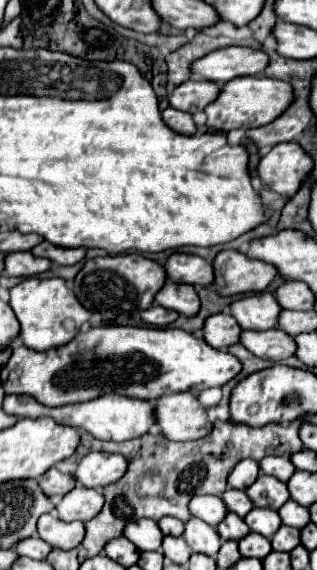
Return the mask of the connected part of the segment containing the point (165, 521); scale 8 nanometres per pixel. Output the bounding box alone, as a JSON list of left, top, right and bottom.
[159,516,183,536]

